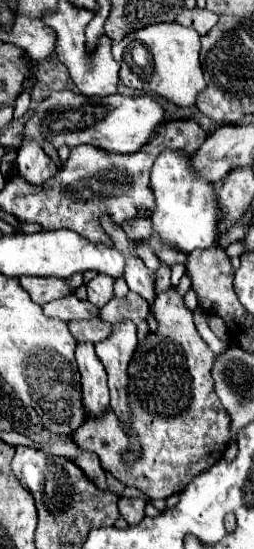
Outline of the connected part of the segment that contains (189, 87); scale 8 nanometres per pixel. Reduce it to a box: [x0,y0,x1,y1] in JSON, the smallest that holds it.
[112,21,206,107]

